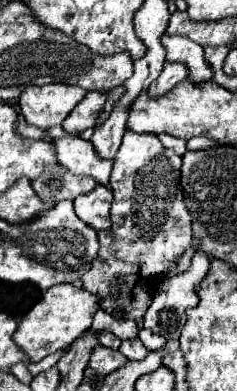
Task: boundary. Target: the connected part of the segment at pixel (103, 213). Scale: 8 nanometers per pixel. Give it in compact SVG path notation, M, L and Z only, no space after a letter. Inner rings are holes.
M100 184L92 192L74 198L74 212L94 230L110 230L110 206L112 190Z

